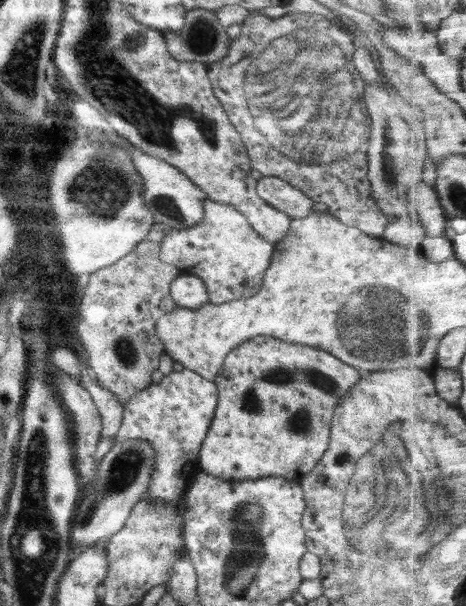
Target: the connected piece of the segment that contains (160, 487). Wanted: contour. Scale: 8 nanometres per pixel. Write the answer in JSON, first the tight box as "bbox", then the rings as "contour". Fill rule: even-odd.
{"bbox":[114,368,218,503],"contour":[[[183,368],[164,375],[161,382],[152,382],[123,406],[123,419],[114,443],[127,438],[145,440],[153,448],[151,481],[145,497],[172,503],[185,497],[189,482],[199,466],[199,450],[210,428],[217,407],[218,389],[215,381],[193,370]]]}

